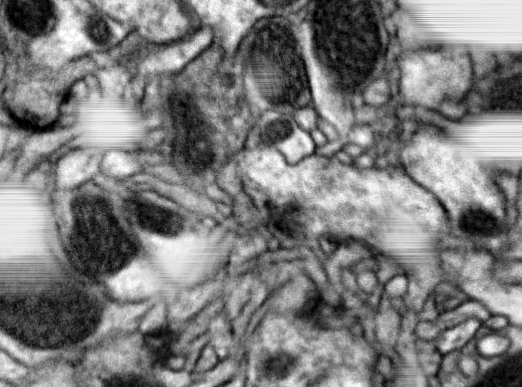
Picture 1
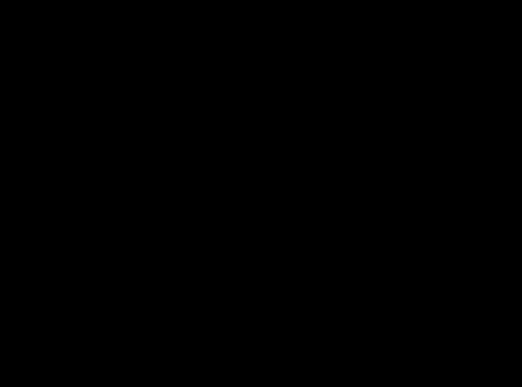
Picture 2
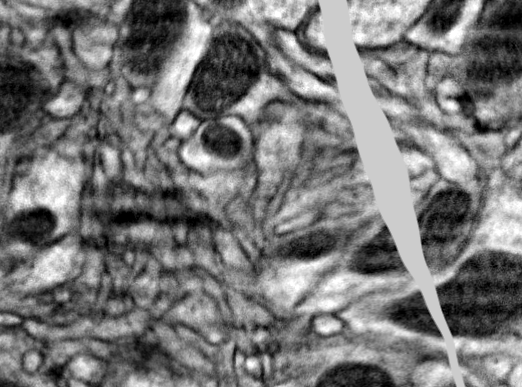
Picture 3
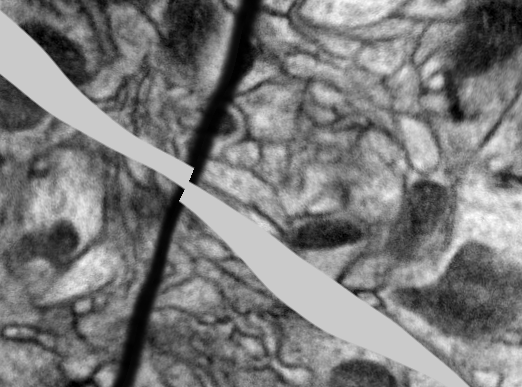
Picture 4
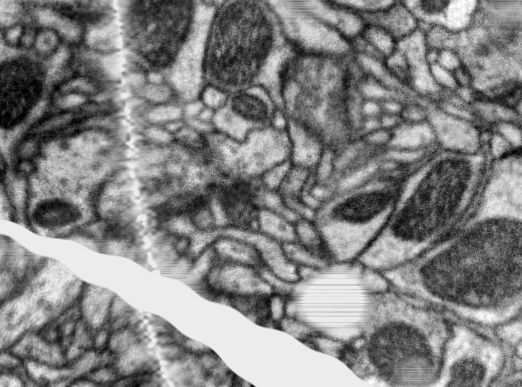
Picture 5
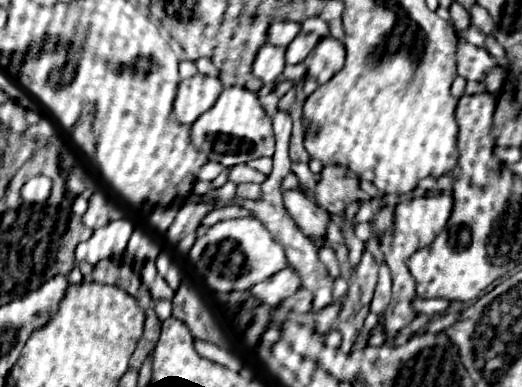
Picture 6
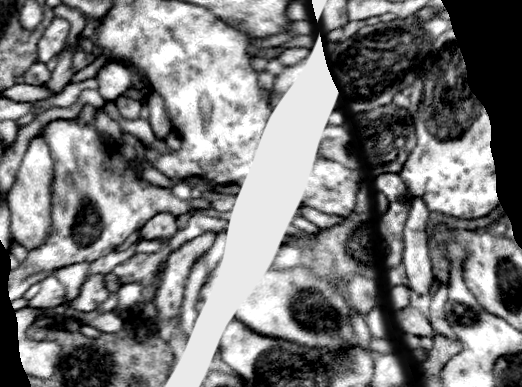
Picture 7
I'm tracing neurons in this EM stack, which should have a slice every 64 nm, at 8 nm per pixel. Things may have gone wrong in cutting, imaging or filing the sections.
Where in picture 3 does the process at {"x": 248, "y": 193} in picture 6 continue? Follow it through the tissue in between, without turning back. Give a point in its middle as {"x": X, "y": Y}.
{"x": 255, "y": 256}

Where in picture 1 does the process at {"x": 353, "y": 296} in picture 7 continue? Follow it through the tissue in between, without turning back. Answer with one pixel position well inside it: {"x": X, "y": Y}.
{"x": 163, "y": 172}

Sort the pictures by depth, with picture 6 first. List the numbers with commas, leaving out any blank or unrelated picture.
6, 4, 3, 5, 1, 7

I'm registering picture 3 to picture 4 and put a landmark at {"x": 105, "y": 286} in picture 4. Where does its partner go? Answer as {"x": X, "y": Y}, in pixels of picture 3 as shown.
{"x": 80, "y": 276}

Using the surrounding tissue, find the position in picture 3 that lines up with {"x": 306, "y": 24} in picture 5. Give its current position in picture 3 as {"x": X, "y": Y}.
{"x": 286, "y": 65}

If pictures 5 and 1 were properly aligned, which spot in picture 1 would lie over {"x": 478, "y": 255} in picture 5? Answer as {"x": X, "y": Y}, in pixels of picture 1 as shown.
{"x": 50, "y": 295}

